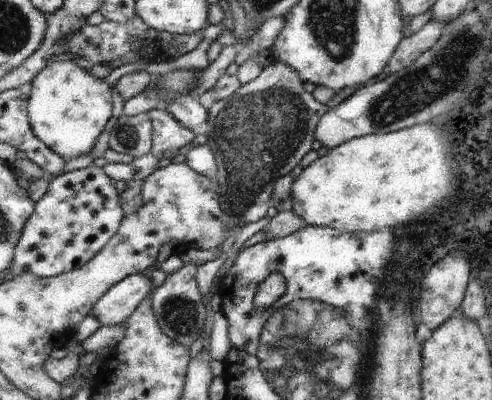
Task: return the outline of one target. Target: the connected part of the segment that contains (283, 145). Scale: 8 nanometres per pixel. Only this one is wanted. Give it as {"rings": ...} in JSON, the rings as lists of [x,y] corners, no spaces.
{"rings":[[[273,62],[273,64],[263,67],[257,77],[248,83],[240,85],[231,96],[216,100],[211,107],[206,110],[206,124],[209,128],[205,134],[207,140],[206,145],[209,147],[209,150],[211,150],[211,154],[213,154],[215,164],[217,165],[215,180],[218,182],[219,206],[221,212],[224,213],[222,220],[223,224],[227,226],[227,232],[232,232],[231,230],[235,230],[235,228],[241,228],[245,226],[245,224],[255,222],[265,216],[268,203],[265,203],[265,198],[263,198],[265,194],[263,194],[261,190],[263,190],[265,186],[271,186],[279,176],[291,172],[294,166],[298,164],[300,158],[310,150],[311,143],[313,142],[313,130],[315,130],[319,118],[321,118],[323,113],[326,113],[327,110],[329,110],[329,108],[327,108],[326,105],[315,101],[311,93],[303,88],[303,82],[301,82],[299,76],[295,74],[295,70],[289,68],[286,64],[281,64],[281,62]]]}

